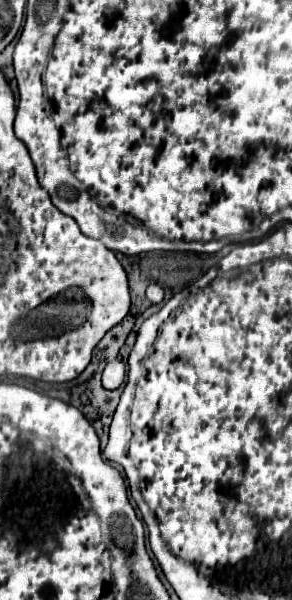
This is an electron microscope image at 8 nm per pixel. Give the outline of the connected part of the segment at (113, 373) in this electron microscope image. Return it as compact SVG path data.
M118 358L112 360L112 362L108 362L106 368L104 368L104 372L102 372L102 386L106 390L120 388L120 384L124 380L124 374L126 374L126 368L124 368L124 364Z

